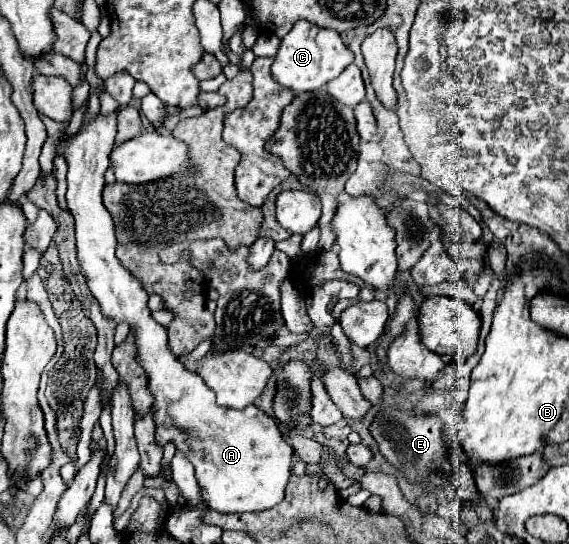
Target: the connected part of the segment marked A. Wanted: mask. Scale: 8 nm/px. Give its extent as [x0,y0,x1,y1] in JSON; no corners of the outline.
[56,112,292,514]

